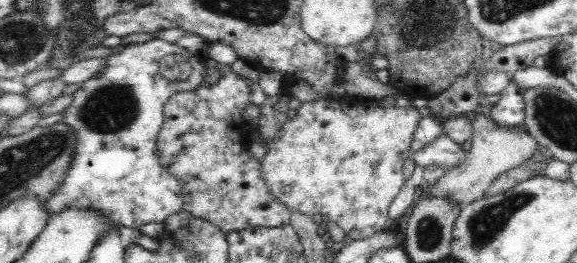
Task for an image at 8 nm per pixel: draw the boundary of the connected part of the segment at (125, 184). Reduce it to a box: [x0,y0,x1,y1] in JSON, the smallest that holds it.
[44,39,210,229]

